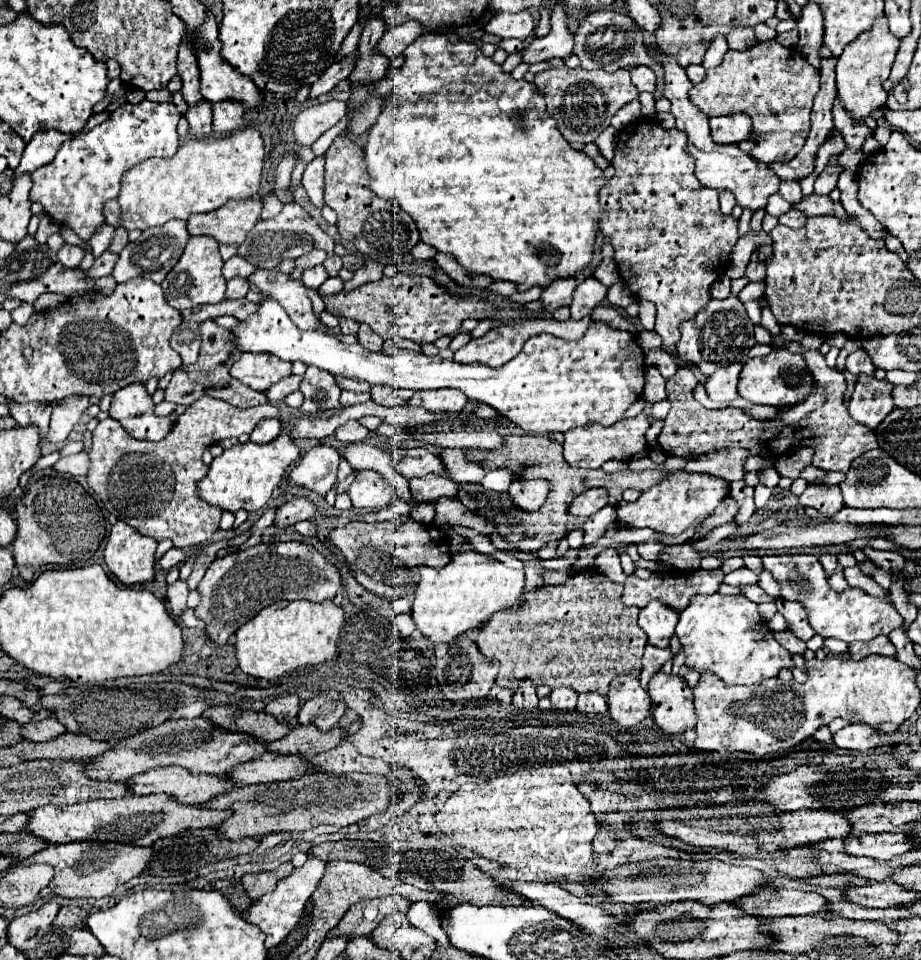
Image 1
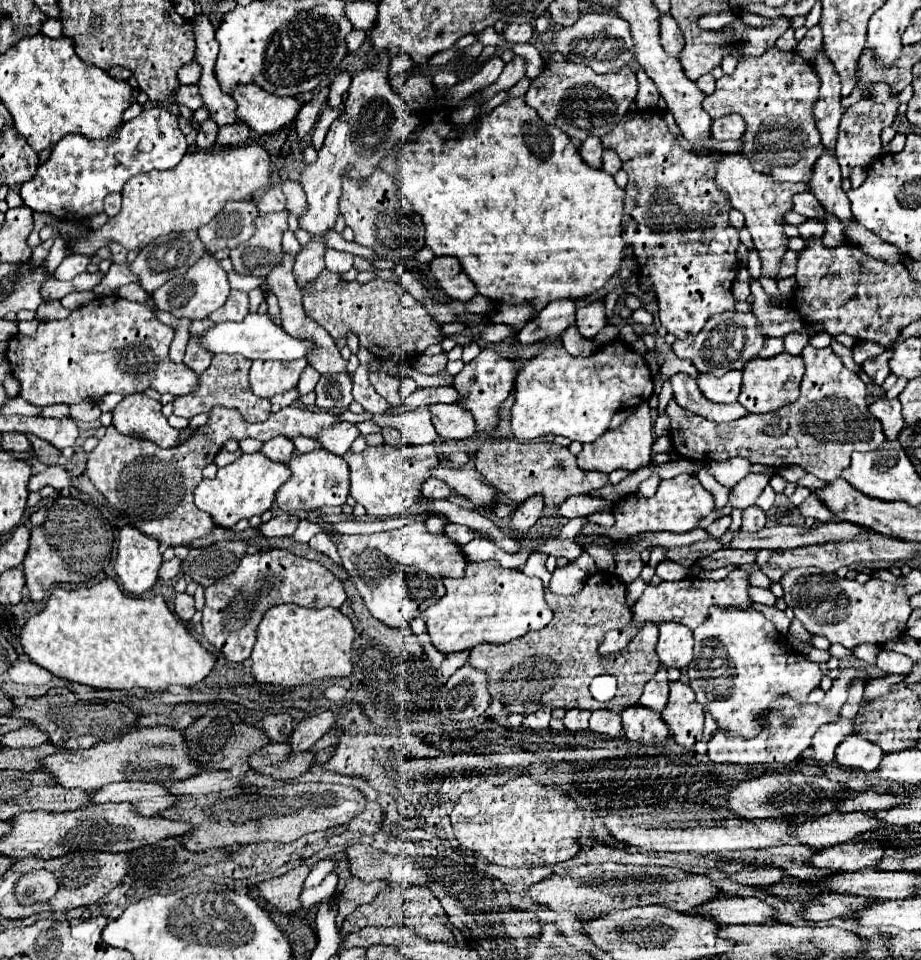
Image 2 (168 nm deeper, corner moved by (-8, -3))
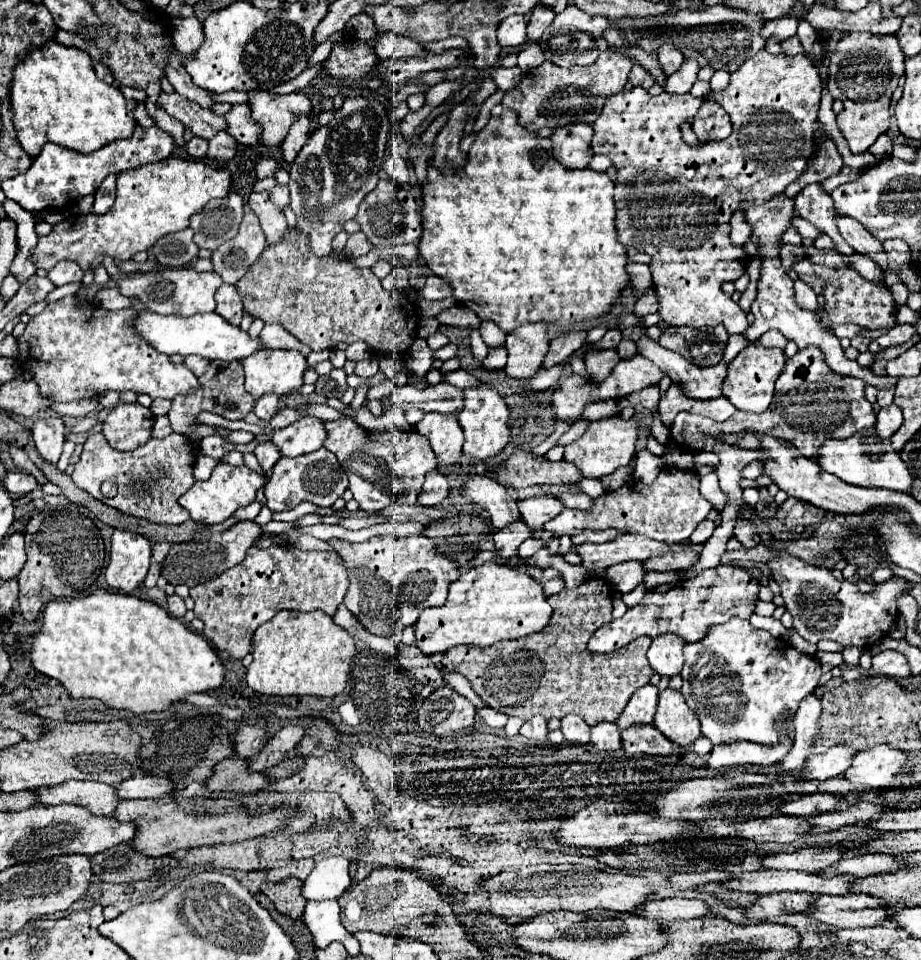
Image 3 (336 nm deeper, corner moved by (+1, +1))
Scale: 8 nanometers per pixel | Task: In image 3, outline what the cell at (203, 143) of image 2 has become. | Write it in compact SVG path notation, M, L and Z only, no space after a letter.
M192 137L186 143L186 151L194 159L204 159L206 157L206 149L208 149L208 141L206 139L200 139L200 137Z

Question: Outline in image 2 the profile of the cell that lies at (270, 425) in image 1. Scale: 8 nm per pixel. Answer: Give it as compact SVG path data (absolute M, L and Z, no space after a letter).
M279 435L279 437L273 437L269 441L263 443L263 449L261 449L269 459L273 461L281 461L281 463L287 463L293 455L293 441Z

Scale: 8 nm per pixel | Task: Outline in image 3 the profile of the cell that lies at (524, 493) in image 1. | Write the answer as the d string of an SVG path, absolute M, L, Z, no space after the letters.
M516 521L508 527L504 527L502 531L494 533L494 547L498 551L500 557L508 559L508 557L516 557L518 555L518 547L524 539L528 539L532 535L532 529L524 523L524 521Z

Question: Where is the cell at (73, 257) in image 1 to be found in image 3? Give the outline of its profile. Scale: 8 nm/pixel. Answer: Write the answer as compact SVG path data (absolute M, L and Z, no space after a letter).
M62 261L58 263L56 267L52 267L48 271L48 279L60 287L60 285L66 285L66 283L76 283L76 281L82 281L84 277L84 271L74 263L74 261Z

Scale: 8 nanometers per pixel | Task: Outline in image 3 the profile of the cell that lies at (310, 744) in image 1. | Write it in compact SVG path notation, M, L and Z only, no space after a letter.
M228 757L214 767L214 773L206 781L206 789L212 793L256 793L264 791L268 779L264 773L248 773L248 763Z

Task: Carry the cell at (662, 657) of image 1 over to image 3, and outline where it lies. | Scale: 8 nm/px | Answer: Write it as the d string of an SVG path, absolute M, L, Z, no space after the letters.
M646 685L642 689L638 689L626 709L622 711L622 715L618 717L616 725L620 729L628 729L632 725L650 725L654 721L654 713L656 713L656 703L658 703L658 689L654 685Z

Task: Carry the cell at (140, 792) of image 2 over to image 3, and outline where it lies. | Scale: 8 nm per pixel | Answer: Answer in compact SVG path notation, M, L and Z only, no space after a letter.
M64 781L62 785L42 787L36 789L36 797L38 803L42 805L74 803L102 817L110 817L120 801L114 793L114 787L106 783L94 783L94 781Z

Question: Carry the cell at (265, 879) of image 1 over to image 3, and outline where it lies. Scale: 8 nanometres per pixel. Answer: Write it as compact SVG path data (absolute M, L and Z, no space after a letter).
M286 879L276 885L264 885L262 893L274 903L278 913L292 919L300 919L304 915L306 899L302 897L302 881Z

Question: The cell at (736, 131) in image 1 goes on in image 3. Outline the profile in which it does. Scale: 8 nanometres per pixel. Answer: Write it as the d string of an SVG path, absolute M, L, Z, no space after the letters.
M704 101L692 119L692 129L700 143L710 143L726 139L732 133L732 123L722 105Z

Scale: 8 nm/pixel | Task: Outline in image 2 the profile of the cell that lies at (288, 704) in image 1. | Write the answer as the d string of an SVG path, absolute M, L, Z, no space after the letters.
M277 713L277 715L265 715L263 717L263 731L269 735L269 739L273 743L281 743L281 741L289 741L293 729L295 729L295 721L289 713Z

